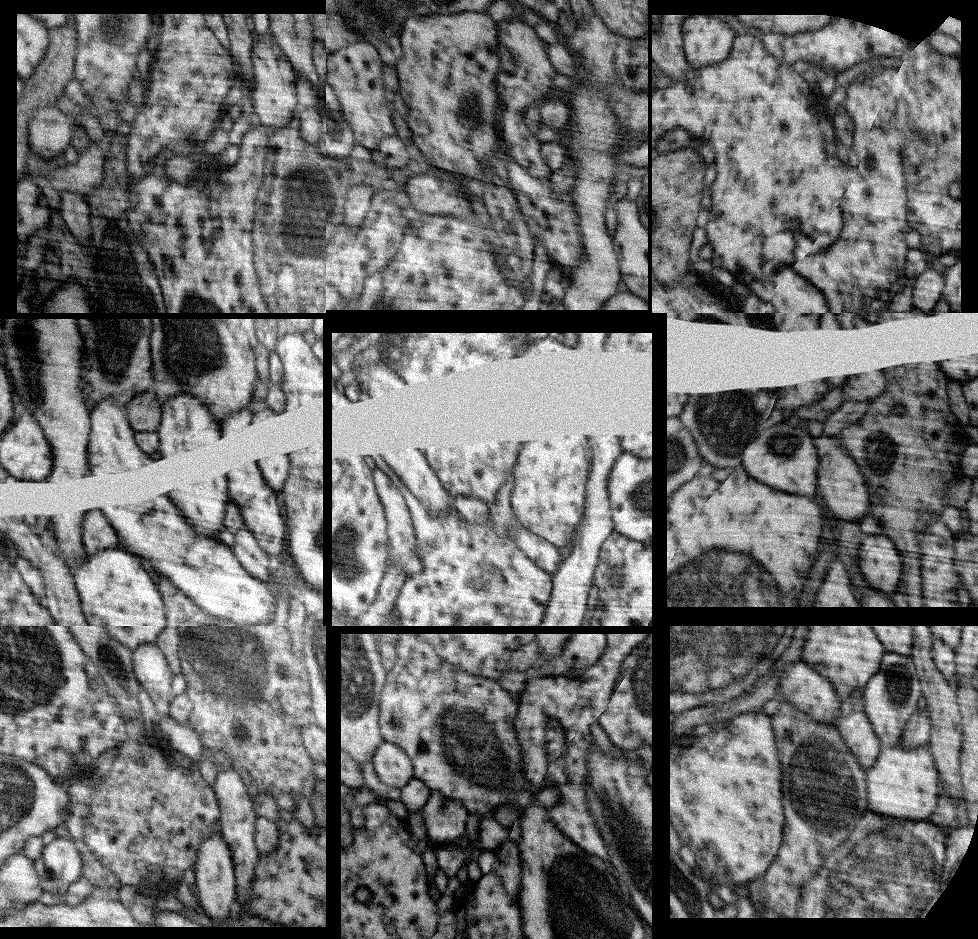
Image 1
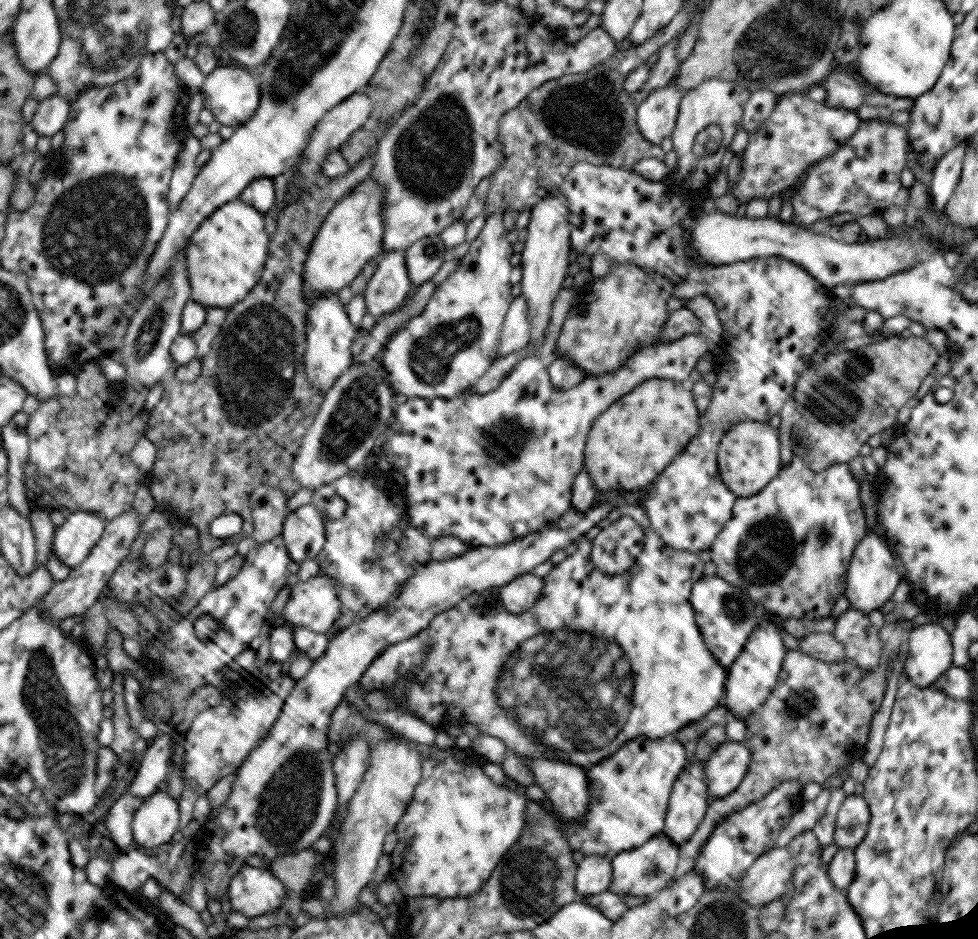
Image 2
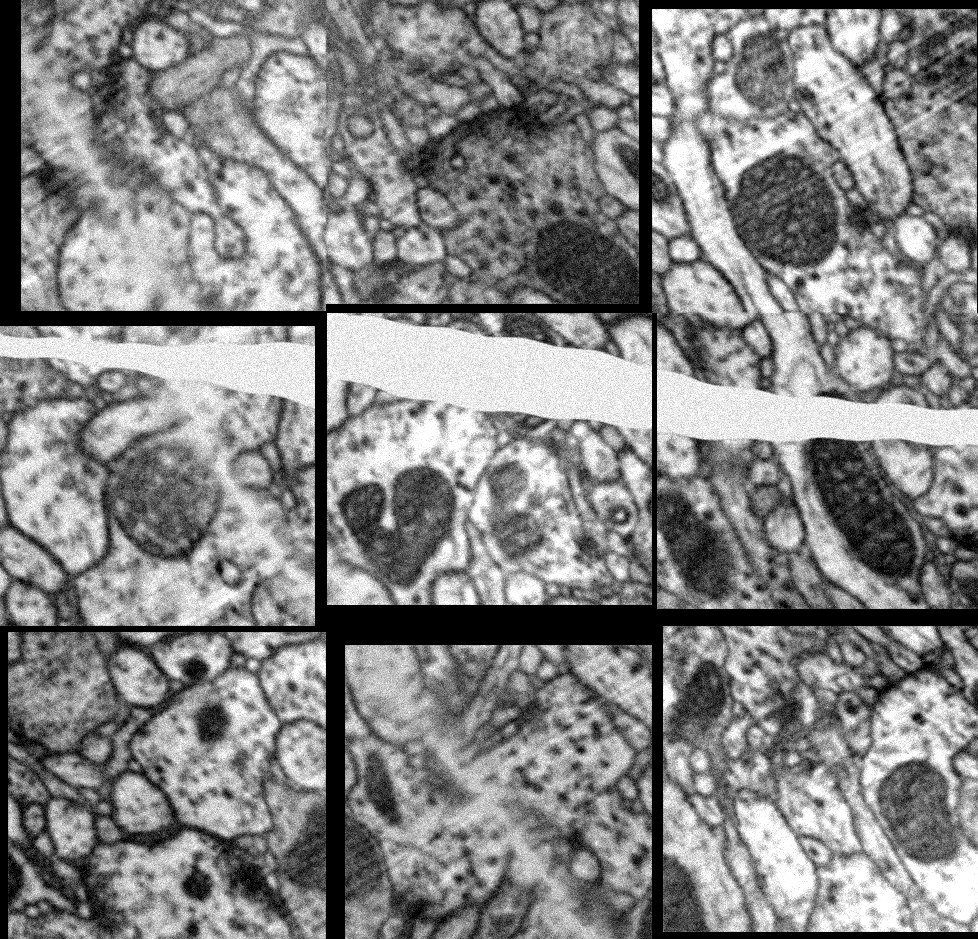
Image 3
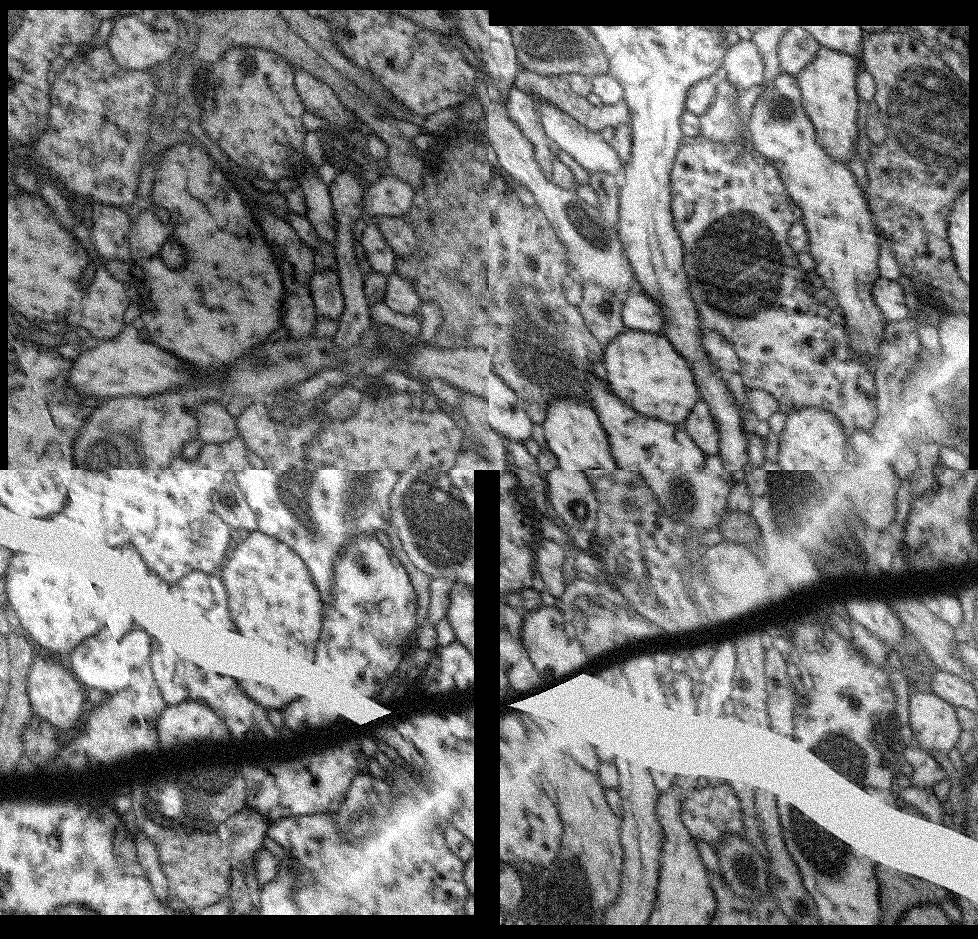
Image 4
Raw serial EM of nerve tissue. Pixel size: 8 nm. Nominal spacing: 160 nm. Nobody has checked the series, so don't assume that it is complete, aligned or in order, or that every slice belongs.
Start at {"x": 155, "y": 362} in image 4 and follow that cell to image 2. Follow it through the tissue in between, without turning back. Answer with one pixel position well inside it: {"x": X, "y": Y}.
{"x": 564, "y": 783}

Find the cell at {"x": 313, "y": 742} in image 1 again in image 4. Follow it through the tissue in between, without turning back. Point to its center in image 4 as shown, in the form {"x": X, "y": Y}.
{"x": 399, "y": 235}

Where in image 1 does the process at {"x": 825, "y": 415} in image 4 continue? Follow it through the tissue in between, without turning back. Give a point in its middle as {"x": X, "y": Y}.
{"x": 23, "y": 453}

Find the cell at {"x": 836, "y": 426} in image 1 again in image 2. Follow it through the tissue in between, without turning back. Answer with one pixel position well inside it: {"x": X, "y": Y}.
{"x": 826, "y": 647}

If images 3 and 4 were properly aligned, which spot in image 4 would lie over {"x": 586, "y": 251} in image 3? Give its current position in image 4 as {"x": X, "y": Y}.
{"x": 543, "y": 338}

